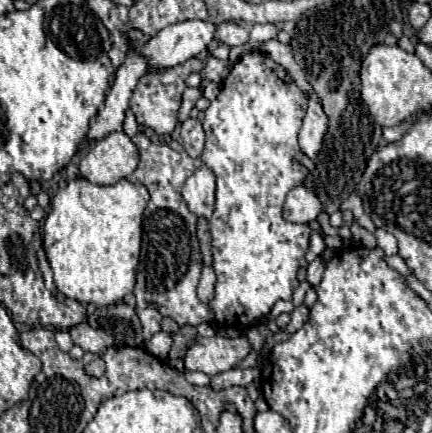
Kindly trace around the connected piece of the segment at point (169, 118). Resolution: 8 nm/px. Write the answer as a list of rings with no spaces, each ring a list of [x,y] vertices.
[[[191,58],[185,64],[179,64],[177,68],[169,68],[165,72],[147,72],[145,76],[141,76],[131,96],[131,110],[137,122],[153,128],[157,134],[171,134],[177,126],[177,112],[181,106],[183,90],[187,88],[185,76],[191,72],[201,72],[201,68],[203,68],[203,62],[197,58]]]

